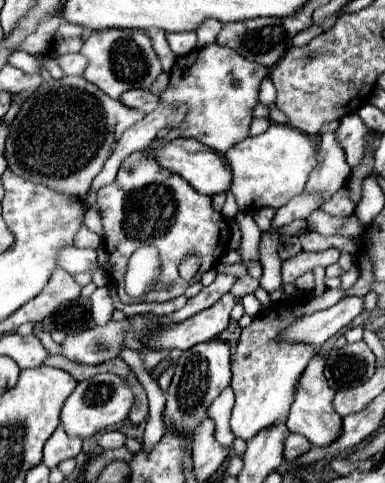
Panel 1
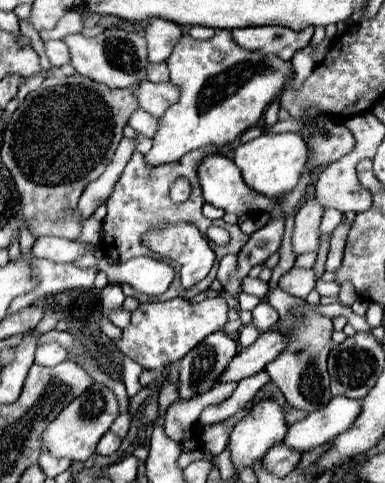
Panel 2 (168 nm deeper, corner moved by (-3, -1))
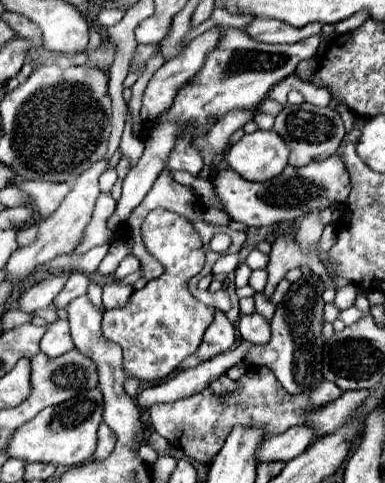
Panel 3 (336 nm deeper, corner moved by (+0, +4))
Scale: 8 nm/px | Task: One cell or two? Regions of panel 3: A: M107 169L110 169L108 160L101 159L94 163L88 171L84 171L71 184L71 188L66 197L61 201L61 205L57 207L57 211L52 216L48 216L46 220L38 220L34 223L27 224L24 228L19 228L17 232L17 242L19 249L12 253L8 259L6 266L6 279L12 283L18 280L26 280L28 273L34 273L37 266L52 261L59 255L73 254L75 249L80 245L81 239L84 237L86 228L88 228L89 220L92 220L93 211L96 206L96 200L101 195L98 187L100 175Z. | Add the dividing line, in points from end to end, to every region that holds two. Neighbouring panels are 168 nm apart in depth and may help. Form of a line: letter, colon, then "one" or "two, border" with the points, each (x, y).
A: two, border (36, 222), (38, 229), (36, 238), (30, 244), (19, 247)

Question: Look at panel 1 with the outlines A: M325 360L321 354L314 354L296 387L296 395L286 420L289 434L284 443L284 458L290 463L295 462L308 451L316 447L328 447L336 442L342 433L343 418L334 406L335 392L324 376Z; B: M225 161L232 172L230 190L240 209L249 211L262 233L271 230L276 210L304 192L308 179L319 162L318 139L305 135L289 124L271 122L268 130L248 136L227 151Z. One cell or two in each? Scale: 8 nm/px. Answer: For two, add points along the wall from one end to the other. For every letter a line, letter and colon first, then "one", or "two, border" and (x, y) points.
A: two, border (289, 432), (302, 434), (313, 445)
B: two, border (275, 210), (270, 206), (258, 206), (251, 212)

